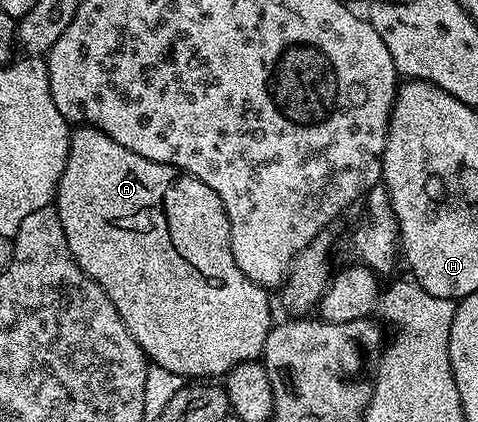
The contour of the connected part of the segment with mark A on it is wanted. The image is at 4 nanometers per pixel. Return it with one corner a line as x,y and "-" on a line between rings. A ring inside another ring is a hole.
77,125
71,131
71,136
66,168
62,172
62,180
58,180
54,199
56,215
58,220
62,220
62,232
66,232
66,244
70,248
72,259
76,261
81,272
90,276
100,285
102,292
110,296
114,308
118,308
118,316
122,316
130,336
138,340
149,363
166,368
166,372
174,372
185,380
216,380
228,375
238,364
257,361
264,353
266,336
274,325
272,306
268,303
270,294
264,287
254,284
254,280
250,280
250,276
246,276
242,268
238,268
232,251
232,222
226,216
226,208
222,200
218,200
218,192
214,192
214,188
202,184
202,180
187,174
177,166
146,160
146,156
138,156
138,152
130,152
130,148
122,148
118,140
110,140
106,132
93,126

